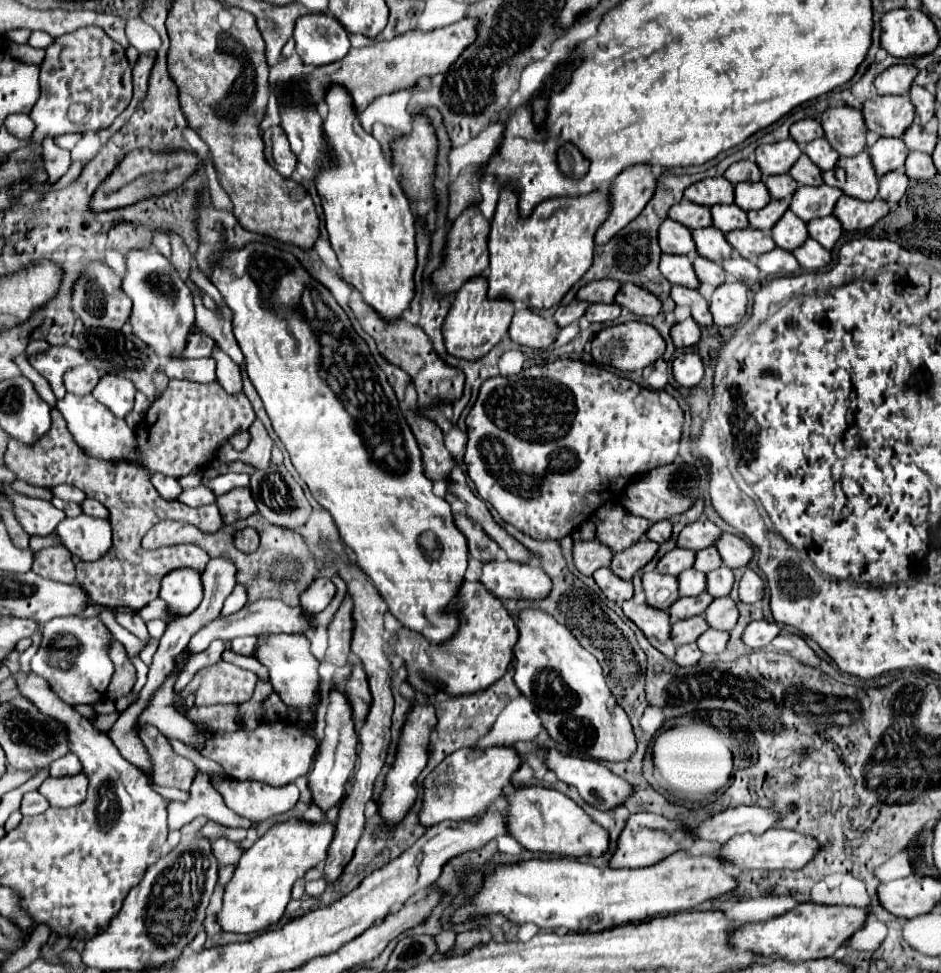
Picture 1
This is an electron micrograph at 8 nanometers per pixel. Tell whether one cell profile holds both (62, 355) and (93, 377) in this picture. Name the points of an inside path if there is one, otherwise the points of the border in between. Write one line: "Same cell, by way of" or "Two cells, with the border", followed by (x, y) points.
Two cells, with the border (67, 392), (63, 380), (65, 374), (69, 372), (70, 369), (78, 368), (79, 366), (85, 365), (87, 362)

